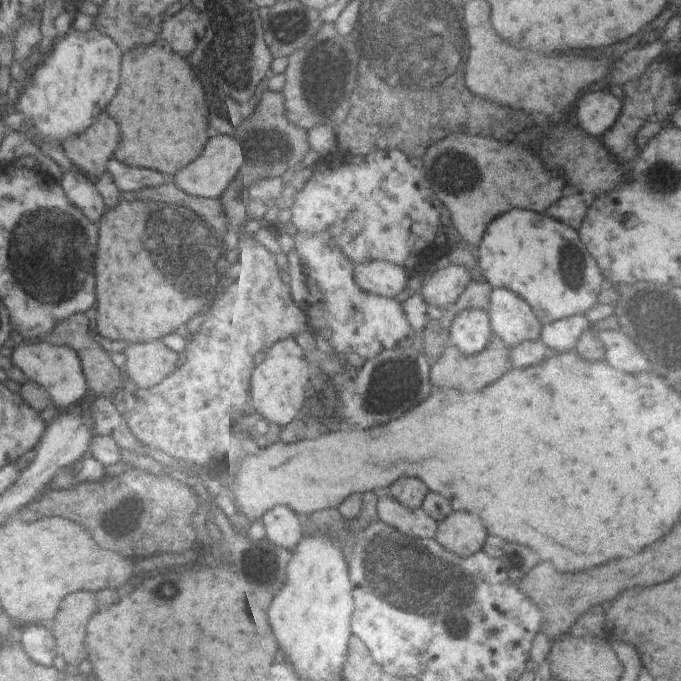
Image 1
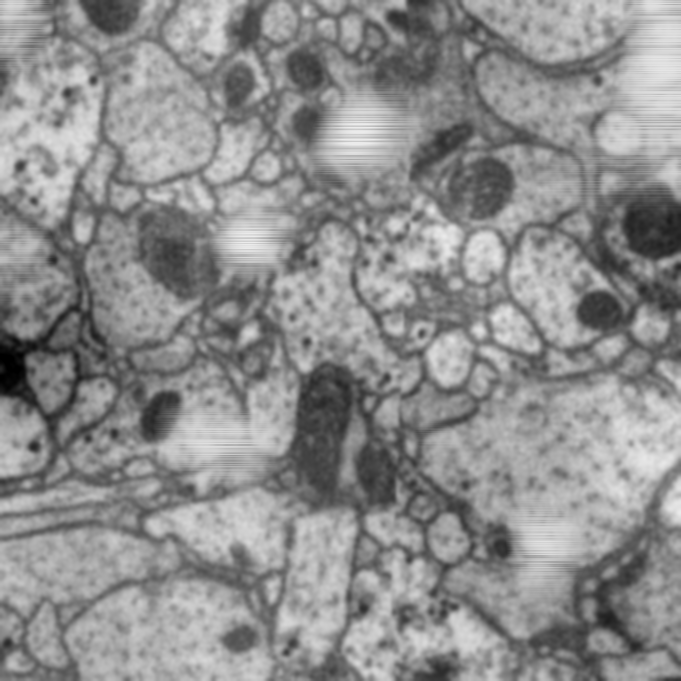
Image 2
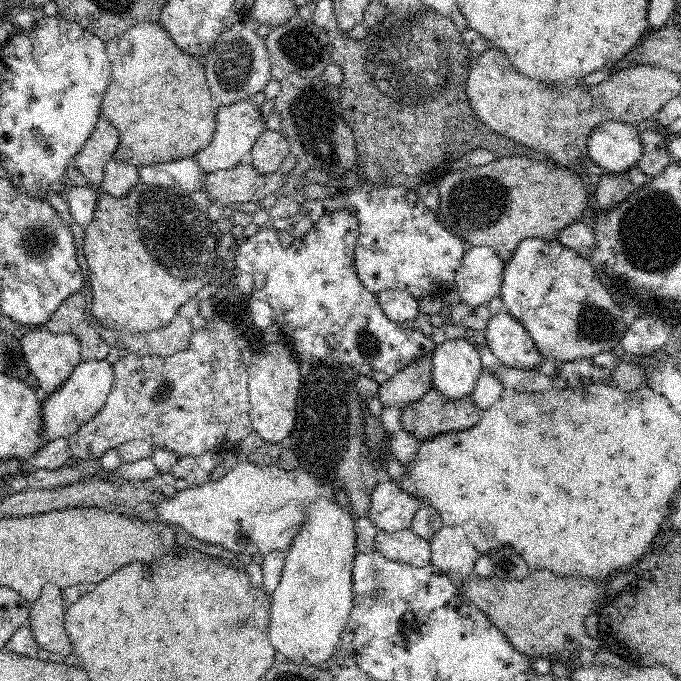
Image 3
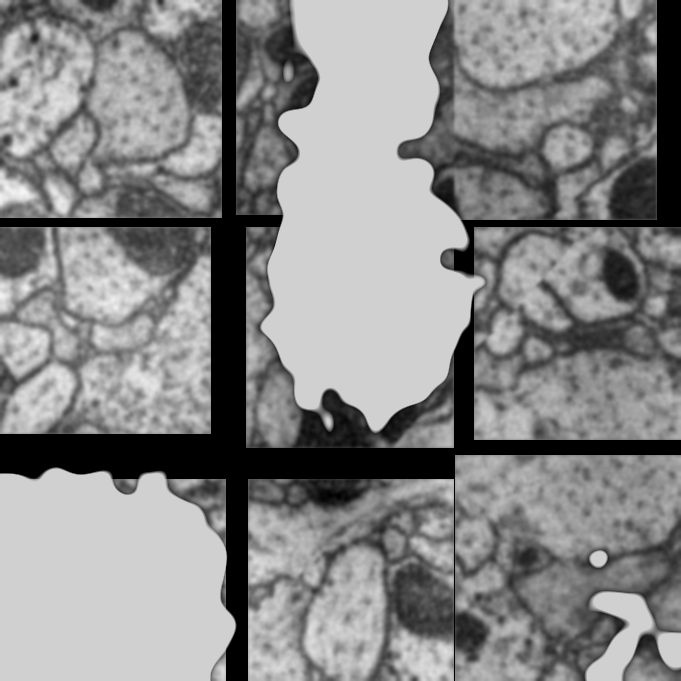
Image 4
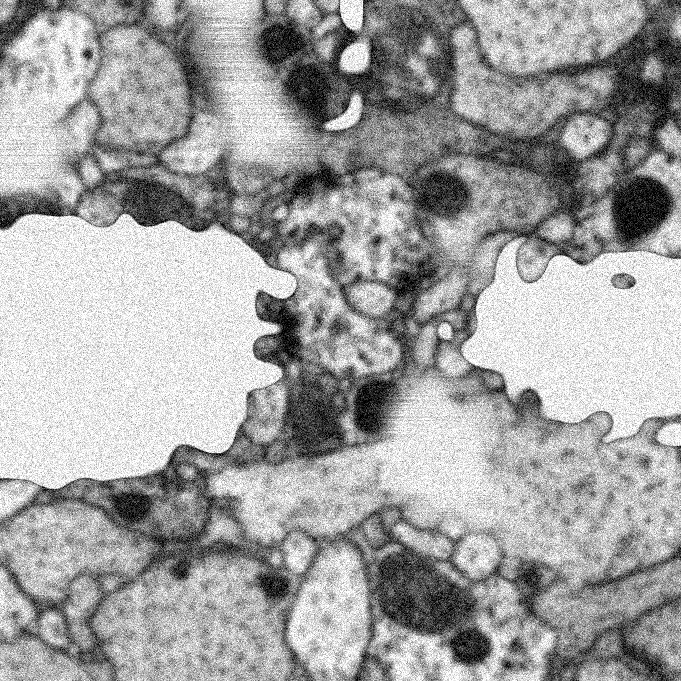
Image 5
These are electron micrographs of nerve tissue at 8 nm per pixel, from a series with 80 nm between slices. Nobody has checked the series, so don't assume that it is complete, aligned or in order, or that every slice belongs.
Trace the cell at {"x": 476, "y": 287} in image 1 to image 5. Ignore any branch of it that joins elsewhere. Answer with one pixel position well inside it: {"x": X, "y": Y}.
{"x": 422, "y": 346}

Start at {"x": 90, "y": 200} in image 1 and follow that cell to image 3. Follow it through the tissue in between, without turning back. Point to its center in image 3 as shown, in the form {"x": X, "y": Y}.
{"x": 82, "y": 202}

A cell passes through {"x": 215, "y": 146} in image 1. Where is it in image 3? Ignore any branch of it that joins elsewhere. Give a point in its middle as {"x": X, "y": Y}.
{"x": 239, "y": 126}

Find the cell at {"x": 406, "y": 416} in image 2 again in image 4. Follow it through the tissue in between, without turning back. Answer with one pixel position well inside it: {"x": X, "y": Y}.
{"x": 479, "y": 369}

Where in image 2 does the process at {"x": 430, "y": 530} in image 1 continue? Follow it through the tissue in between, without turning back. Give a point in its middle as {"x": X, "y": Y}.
{"x": 406, "y": 531}

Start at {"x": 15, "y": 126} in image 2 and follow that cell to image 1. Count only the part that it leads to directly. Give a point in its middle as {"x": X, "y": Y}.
{"x": 60, "y": 99}

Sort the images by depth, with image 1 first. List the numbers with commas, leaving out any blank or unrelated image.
1, 5, 4, 3, 2

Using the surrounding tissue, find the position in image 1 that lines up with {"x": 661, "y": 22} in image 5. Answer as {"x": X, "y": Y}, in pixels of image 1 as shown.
{"x": 676, "y": 3}

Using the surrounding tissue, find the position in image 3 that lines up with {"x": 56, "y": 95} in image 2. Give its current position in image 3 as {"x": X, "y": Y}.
{"x": 56, "y": 79}

